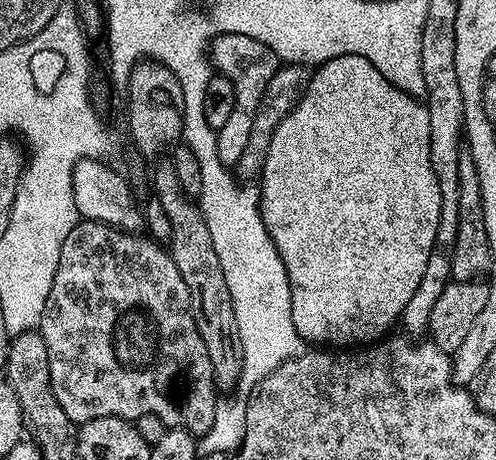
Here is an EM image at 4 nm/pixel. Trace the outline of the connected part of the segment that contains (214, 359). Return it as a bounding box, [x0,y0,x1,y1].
[153,164,243,391]

